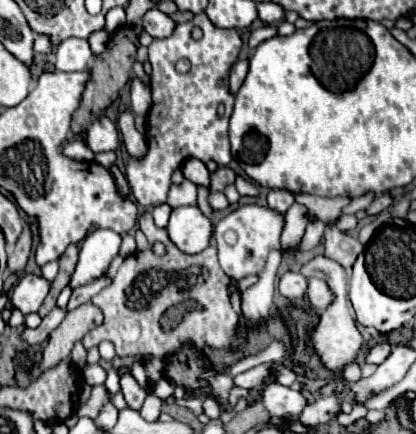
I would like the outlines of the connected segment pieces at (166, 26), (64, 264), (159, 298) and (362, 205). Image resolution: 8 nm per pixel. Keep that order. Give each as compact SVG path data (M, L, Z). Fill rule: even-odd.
M151 8L151 10L147 10L147 12L143 14L141 26L143 26L143 30L145 30L147 34L151 34L153 38L167 38L167 36L173 32L175 22L173 22L167 14L163 14L161 10Z
M73 244L73 246L69 246L69 248L65 250L65 254L59 258L59 274L57 274L57 278L53 280L51 290L49 290L43 306L39 308L39 316L47 316L47 314L51 312L51 308L53 308L55 302L57 302L59 292L61 292L61 290L69 284L69 280L71 280L71 276L73 276L73 272L75 272L75 266L77 266L77 260L79 260L79 248Z
M145 212L139 218L141 232L149 240L149 250L135 252L127 256L113 276L111 286L103 288L91 302L99 306L105 314L105 322L85 334L83 346L89 350L103 340L113 342L117 356L169 356L183 346L193 346L199 352L209 346L213 350L227 348L233 328L241 322L241 296L233 278L229 278L217 260L217 248L211 244L199 254L181 254L171 242L165 230L153 224L153 216ZM155 242L165 246L165 254L157 256L153 252ZM183 300L195 300L201 308L195 312L191 324L179 324L173 330L161 328L161 316L167 308L181 304Z
M365 194L361 198L355 198L355 200L351 200L349 206L345 206L343 214L355 214L357 210L365 210L371 204L371 200L373 200L373 194Z

